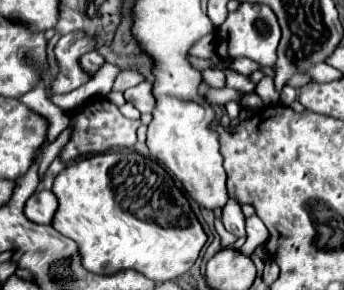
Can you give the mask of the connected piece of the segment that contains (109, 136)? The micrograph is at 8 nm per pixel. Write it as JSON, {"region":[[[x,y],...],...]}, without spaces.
{"region":[[[93,97],[93,99],[85,101],[83,105],[75,107],[69,115],[71,115],[71,123],[69,123],[71,139],[59,153],[59,159],[63,163],[69,163],[69,161],[79,159],[83,155],[105,153],[111,147],[133,147],[137,143],[137,129],[141,127],[141,121],[123,117],[119,107],[105,97]]]}

